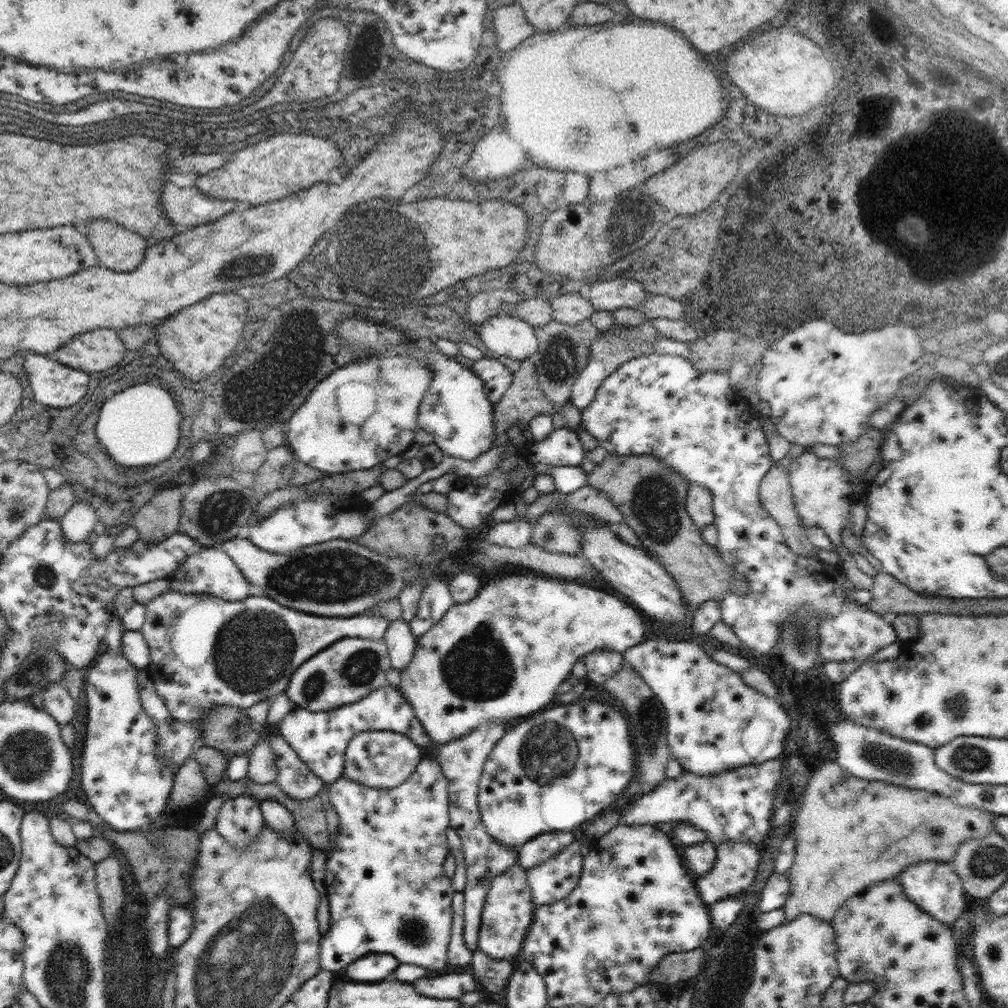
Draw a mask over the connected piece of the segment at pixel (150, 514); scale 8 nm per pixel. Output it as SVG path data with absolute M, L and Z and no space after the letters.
M185 488L177 490L159 490L153 498L135 512L129 528L137 532L137 538L145 544L155 544L177 534L179 524L179 506Z

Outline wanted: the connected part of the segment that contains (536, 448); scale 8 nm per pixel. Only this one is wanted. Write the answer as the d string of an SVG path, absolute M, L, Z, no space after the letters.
M559 428L553 430L543 442L531 444L531 464L543 462L551 466L579 466L585 458L585 450L577 438L577 430Z

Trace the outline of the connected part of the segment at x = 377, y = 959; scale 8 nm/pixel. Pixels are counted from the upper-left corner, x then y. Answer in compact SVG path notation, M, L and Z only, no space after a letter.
M369 954L345 968L345 980L357 984L377 984L387 978L393 978L397 968L397 960L389 954Z

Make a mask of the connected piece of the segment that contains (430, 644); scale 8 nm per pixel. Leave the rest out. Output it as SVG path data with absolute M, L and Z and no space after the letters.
M521 574L491 578L479 588L475 598L465 604L453 604L445 618L417 640L409 668L401 674L399 692L405 702L411 704L423 730L437 744L463 738L491 720L509 722L513 718L527 718L553 702L553 694L571 676L571 666L585 654L597 648L609 648L623 654L627 648L643 642L645 630L639 610L635 612L635 608L627 604L629 602L621 602L617 596L591 586L567 584L551 578Z

